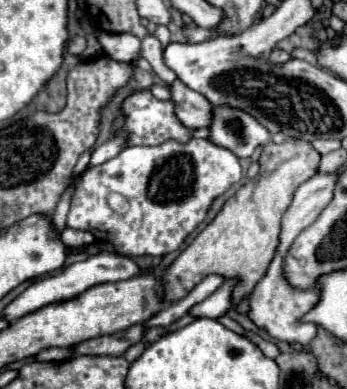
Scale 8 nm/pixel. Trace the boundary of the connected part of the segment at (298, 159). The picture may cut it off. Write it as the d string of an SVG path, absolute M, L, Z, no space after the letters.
M288 138L282 144L268 142L262 148L258 164L260 174L244 184L234 194L234 198L228 198L216 218L194 238L194 242L180 254L180 258L168 266L162 278L162 294L166 300L184 298L192 286L196 286L208 274L244 278L244 290L248 292L252 292L256 282L266 274L266 268L272 262L280 242L278 236L282 216L288 210L296 188L318 172L320 154L312 144Z

